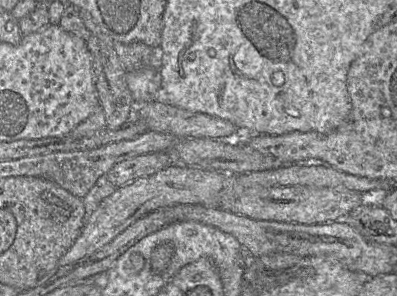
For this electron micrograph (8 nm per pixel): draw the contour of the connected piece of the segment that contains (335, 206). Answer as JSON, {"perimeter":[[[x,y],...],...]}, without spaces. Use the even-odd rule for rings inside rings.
{"perimeter":[[[170,165],[118,187],[104,198],[86,219],[79,236],[61,258],[59,268],[77,263],[98,251],[143,216],[182,204],[221,209],[254,220],[316,225],[341,222],[361,205],[361,193],[307,186],[245,188],[237,183],[235,175]]]}

